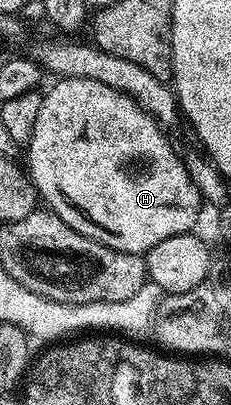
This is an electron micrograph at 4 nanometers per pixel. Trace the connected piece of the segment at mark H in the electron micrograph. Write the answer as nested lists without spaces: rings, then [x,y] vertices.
[[[64,77],[53,83],[55,85],[50,90],[45,90],[40,115],[36,118],[36,131],[32,131],[32,139],[28,145],[28,157],[30,153],[28,172],[35,189],[38,190],[39,198],[57,217],[64,219],[64,223],[68,223],[68,227],[80,231],[80,235],[88,235],[88,239],[96,239],[96,243],[104,243],[104,247],[112,247],[116,251],[144,255],[152,247],[156,247],[156,243],[164,243],[164,239],[172,239],[172,235],[191,232],[195,228],[193,225],[198,221],[198,212],[204,209],[204,202],[196,183],[192,183],[192,179],[188,175],[186,164],[183,163],[177,152],[174,154],[169,139],[162,134],[163,126],[153,117],[148,116],[131,97],[108,87],[108,83],[96,83],[96,79],[87,77]]]

